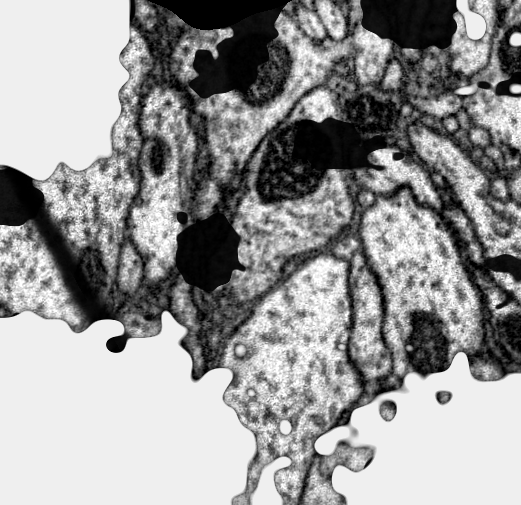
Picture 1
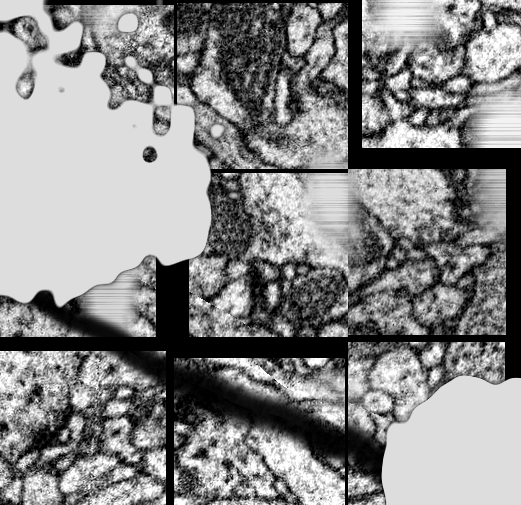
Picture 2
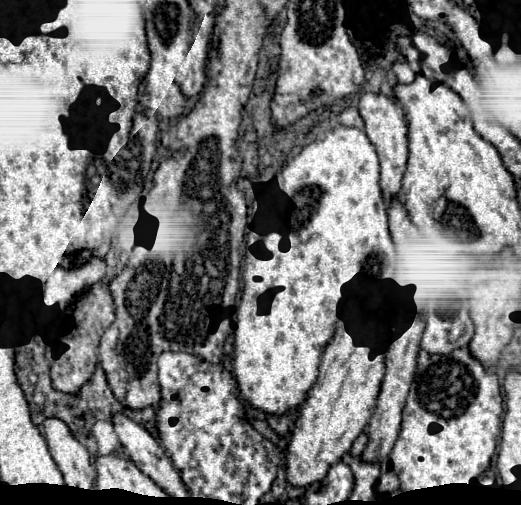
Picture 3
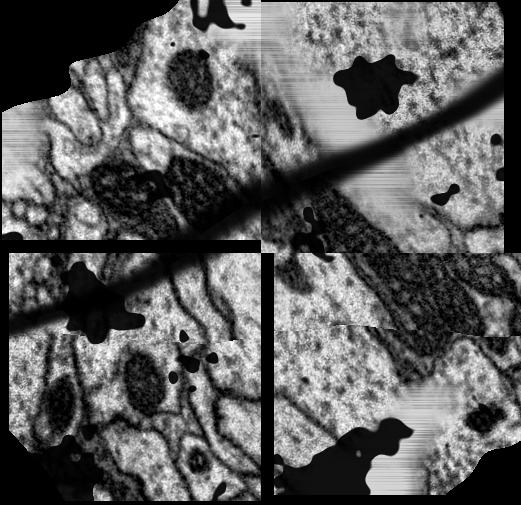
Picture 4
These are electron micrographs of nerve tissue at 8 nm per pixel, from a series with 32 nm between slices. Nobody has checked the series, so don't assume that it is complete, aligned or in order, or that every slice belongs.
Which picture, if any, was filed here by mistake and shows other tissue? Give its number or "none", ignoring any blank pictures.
2

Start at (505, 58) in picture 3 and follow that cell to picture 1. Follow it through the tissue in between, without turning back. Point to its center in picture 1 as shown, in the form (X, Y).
(500, 189)

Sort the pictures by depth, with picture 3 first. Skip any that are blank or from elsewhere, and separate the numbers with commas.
3, 4, 1

